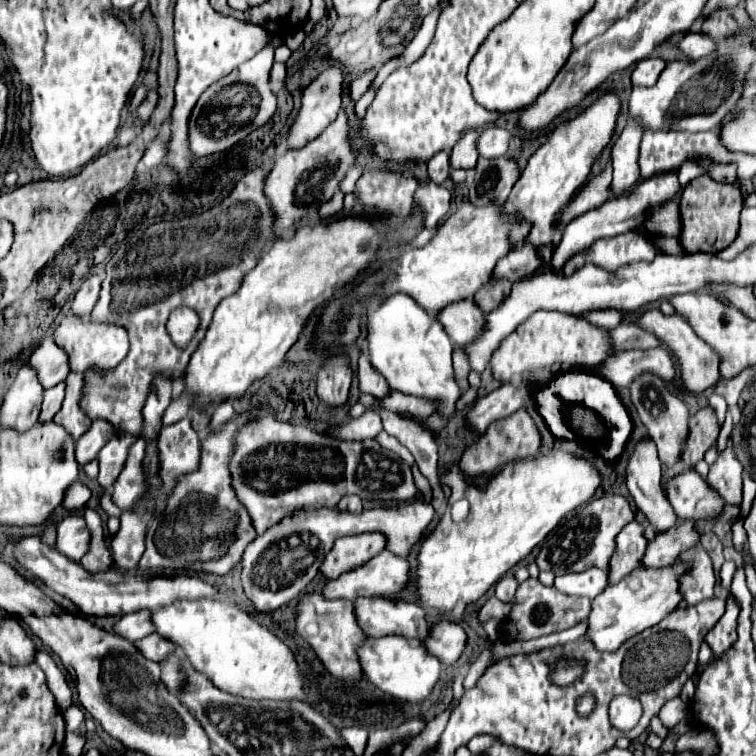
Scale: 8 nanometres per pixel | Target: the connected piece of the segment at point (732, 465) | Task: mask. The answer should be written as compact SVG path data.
M729 437L725 451L721 451L717 461L709 467L707 481L713 483L713 489L719 495L725 495L726 504L735 505L735 507L741 507L741 499L743 499L741 471L743 471L743 465L733 453L733 441Z

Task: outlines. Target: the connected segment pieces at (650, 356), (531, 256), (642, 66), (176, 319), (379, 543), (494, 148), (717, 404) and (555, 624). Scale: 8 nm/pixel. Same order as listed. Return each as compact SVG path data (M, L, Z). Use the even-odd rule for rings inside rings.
M665 345L645 351L623 351L615 353L605 361L605 365L599 365L593 369L593 373L605 377L615 389L627 387L637 375L641 373L655 373L663 377L665 381L673 379L673 357Z
M525 243L509 251L501 261L497 261L497 269L493 269L491 279L509 279L515 283L525 277L531 277L539 265L541 259L537 257L535 247L531 243Z
M647 57L645 61L639 61L637 67L633 69L633 75L631 75L633 85L653 87L655 81L659 79L663 67L665 67L665 61L659 57Z
M177 307L171 317L169 317L169 323L167 323L167 331L169 335L173 337L175 343L179 345L185 345L193 337L195 329L197 329L197 313L189 307Z
M363 533L341 537L333 543L333 549L325 555L319 571L327 579L337 579L349 569L357 569L377 553L385 549L385 537L381 533Z
M489 125L479 133L475 145L477 145L479 157L501 157L509 149L509 133L501 127Z
M713 393L713 395L711 395L711 399L709 399L709 405L713 407L713 411L715 411L715 417L717 417L719 425L723 425L723 421L725 421L725 413L727 413L727 403L725 403L725 399Z
M531 577L519 585L513 599L513 611L503 621L503 631L511 639L535 639L543 635L551 635L583 621L589 615L589 609L591 609L591 601L587 597L563 595L555 587L545 587Z

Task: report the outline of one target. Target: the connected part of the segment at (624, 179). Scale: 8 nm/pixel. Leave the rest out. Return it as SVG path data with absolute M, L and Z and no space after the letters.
M629 123L613 145L613 151L611 151L611 159L613 159L611 191L615 197L625 195L639 181L639 169L637 169L639 143L641 143L641 129L637 123L633 123L633 125Z

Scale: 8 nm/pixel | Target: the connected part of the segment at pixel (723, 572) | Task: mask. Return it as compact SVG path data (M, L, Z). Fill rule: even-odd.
M725 561L725 563L723 563L719 575L721 579L721 585L723 585L725 589L729 589L729 585L731 585L731 579L733 579L736 570L736 564L733 563L733 561Z

